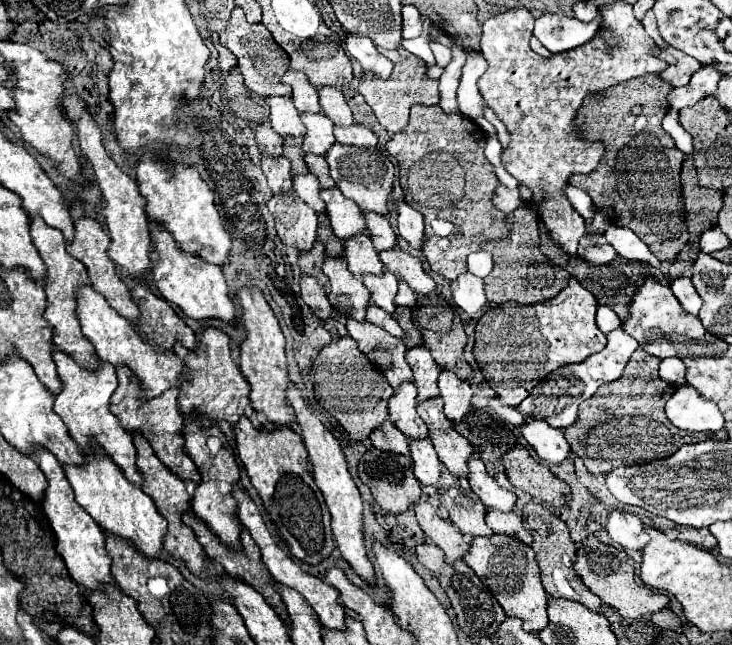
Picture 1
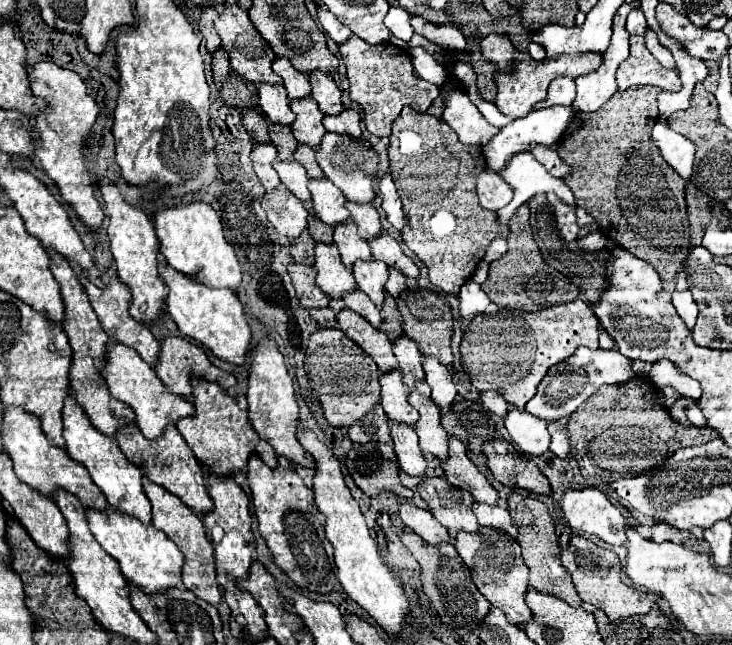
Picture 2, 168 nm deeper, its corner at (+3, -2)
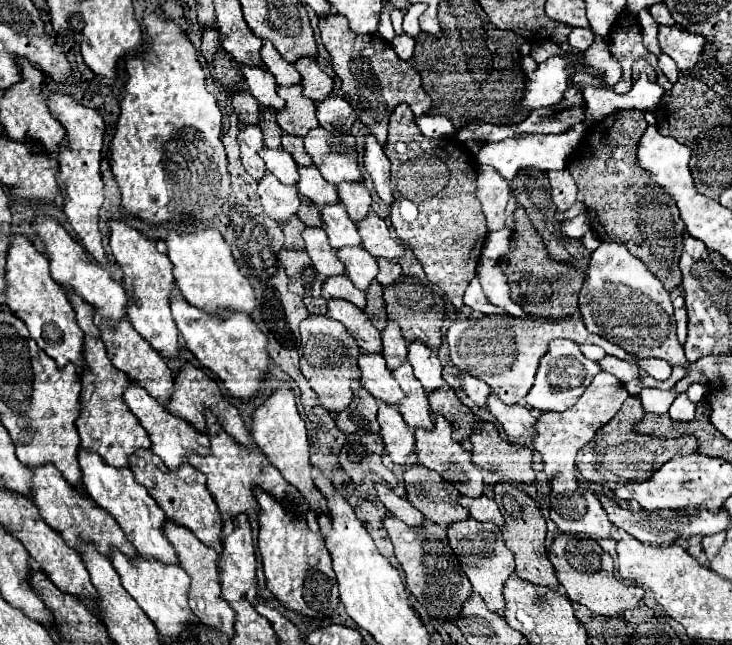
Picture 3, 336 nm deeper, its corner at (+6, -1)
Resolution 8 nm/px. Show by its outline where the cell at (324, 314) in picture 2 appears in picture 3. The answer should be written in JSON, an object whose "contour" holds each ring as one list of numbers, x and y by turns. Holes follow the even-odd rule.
{"contour":[[303,298,303,304,305,308,311,312,311,314,327,314,327,300,325,298]]}

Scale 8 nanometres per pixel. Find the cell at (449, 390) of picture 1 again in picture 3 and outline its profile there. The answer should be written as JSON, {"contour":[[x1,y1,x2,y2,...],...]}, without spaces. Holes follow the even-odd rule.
{"contour":[[421,342,409,344,407,360,413,366,413,372,415,372,417,380,421,380,421,384,427,392,443,386,445,380,441,378,441,362,435,356,435,352,429,350,425,344,421,344]]}

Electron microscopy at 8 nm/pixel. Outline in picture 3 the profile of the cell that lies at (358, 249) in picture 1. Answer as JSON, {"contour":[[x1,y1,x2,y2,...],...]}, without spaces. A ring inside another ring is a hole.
{"contour":[[337,202,335,206,323,206,321,220,325,224,325,232,329,236,331,248,337,250,341,246,359,246,361,244,357,226,349,218,349,214,341,202]]}

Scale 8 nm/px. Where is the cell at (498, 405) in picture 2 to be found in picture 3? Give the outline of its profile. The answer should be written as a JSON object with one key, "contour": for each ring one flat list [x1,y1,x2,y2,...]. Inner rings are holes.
{"contour":[[461,372,461,380,463,380,463,392,465,392,475,404,485,406,491,388,489,388,485,382,481,382,479,378,475,378,475,376,471,376,471,374,465,374,465,372]]}

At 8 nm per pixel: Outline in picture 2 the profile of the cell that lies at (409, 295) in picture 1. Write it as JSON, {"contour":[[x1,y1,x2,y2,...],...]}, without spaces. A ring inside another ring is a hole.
{"contour":[[390,269,390,279,388,279,388,283,386,283,386,291,388,291,394,299,398,299,404,289,406,289,406,277,404,277,400,271]]}

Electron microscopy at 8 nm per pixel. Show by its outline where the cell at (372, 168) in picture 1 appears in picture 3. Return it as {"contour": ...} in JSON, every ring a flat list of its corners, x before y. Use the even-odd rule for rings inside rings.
{"contour":[[321,126,309,130,303,138,305,152,313,158,321,176,339,186,341,182,361,182,361,170,357,164,355,138,351,134,325,132]]}

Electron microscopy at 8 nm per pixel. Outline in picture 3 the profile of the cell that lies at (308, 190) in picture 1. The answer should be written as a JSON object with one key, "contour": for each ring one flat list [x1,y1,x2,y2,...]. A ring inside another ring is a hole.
{"contour":[[263,148,259,154,265,162,265,168,279,178,279,182,283,184,297,184,297,164,293,162,291,154,285,152,283,148,271,150,271,148]]}

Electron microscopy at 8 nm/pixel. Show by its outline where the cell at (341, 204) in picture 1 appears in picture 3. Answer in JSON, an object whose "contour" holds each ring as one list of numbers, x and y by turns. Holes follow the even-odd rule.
{"contour":[[311,164,311,166,301,166,299,168,299,182,297,188,303,196,307,196,313,204,327,206,327,204,335,204,339,202,337,196,337,188,329,182,325,182,325,178,321,178,319,170]]}

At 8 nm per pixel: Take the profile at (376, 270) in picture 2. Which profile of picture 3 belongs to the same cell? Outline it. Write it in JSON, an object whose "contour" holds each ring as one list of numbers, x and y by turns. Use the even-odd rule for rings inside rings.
{"contour":[[343,246,337,250,337,258,345,264,347,276,359,290,367,290,371,280,377,276,375,258,361,246]]}

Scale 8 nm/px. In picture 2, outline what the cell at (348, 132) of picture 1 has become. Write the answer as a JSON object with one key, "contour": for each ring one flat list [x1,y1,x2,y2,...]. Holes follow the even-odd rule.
{"contour":[[344,109,340,115,328,115,324,117,324,127,330,133,350,135,350,137,362,137,360,129,360,113,354,109]]}

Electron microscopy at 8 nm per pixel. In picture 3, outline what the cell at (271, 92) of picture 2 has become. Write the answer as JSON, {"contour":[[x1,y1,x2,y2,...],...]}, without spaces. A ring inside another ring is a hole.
{"contour":[[241,66,241,68,243,68,243,76,247,80,247,86,259,104,271,106,275,110,285,106,285,102,277,94,277,84,275,84,273,74,269,74,269,70,257,68,257,66]]}

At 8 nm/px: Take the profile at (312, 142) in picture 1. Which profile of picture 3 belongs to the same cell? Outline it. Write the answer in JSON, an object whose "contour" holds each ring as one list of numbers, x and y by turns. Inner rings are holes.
{"contour":[[279,86,277,92,285,100,285,108,277,110,275,120,285,134,303,138,311,128,319,126,315,118,315,102,303,96,301,86]]}

